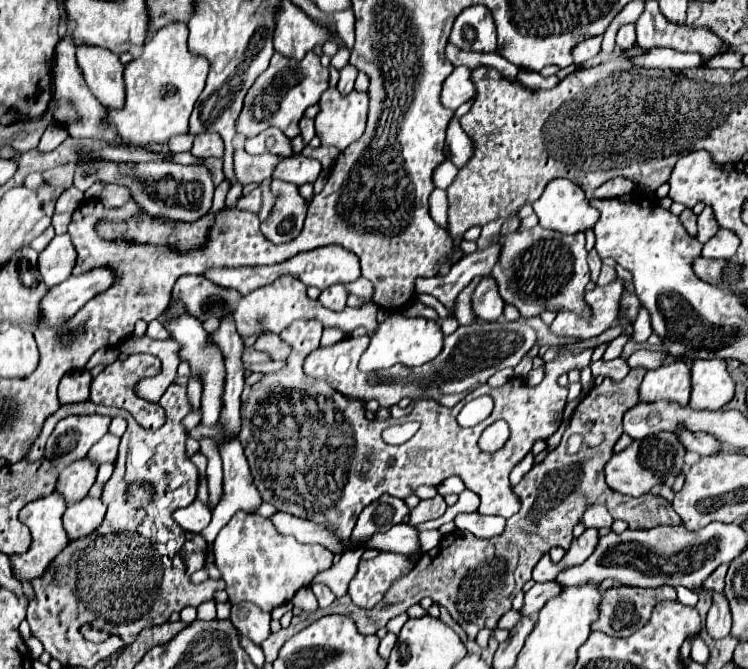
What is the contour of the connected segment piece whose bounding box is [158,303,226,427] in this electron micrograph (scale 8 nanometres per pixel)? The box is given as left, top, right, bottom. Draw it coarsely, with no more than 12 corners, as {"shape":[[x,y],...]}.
{"shape":[[188,311],[158,317],[202,381],[202,425],[218,427],[226,367],[220,347]]}

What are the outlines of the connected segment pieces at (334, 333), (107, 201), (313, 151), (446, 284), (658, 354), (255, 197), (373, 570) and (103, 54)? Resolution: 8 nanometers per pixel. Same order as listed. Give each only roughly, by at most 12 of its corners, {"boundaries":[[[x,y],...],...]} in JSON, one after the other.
{"boundaries":[[[325,328],[320,341],[327,347],[341,341],[346,333]],[[109,184],[97,199],[110,209],[130,200],[128,188]],[[308,143],[308,155],[318,159],[323,167],[322,177],[335,164],[338,149],[334,147],[312,148]],[[502,245],[462,257],[446,277],[416,277],[416,293],[434,295],[448,317],[444,335],[458,329],[454,315],[460,291],[492,271]],[[640,349],[628,357],[630,367],[656,369],[666,351]],[[260,189],[250,191],[238,199],[238,209],[258,213]],[[402,553],[360,559],[352,603],[374,607],[414,563]],[[78,45],[88,89],[104,107],[124,103],[118,55]]]}

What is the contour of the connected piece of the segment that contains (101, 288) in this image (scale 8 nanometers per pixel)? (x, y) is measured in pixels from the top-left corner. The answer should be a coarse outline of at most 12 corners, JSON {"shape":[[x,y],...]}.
{"shape":[[112,267],[72,275],[48,291],[42,309],[56,325],[118,279]]}

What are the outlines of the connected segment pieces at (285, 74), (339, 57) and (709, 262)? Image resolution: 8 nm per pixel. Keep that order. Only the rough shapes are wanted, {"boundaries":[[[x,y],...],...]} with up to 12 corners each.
{"boundaries":[[[274,53],[248,89],[236,129],[300,133],[306,107],[328,89],[318,55]],[[344,46],[331,59],[330,65],[341,70],[348,64],[350,50]],[[696,257],[692,263],[700,279],[722,285],[724,261]]]}

